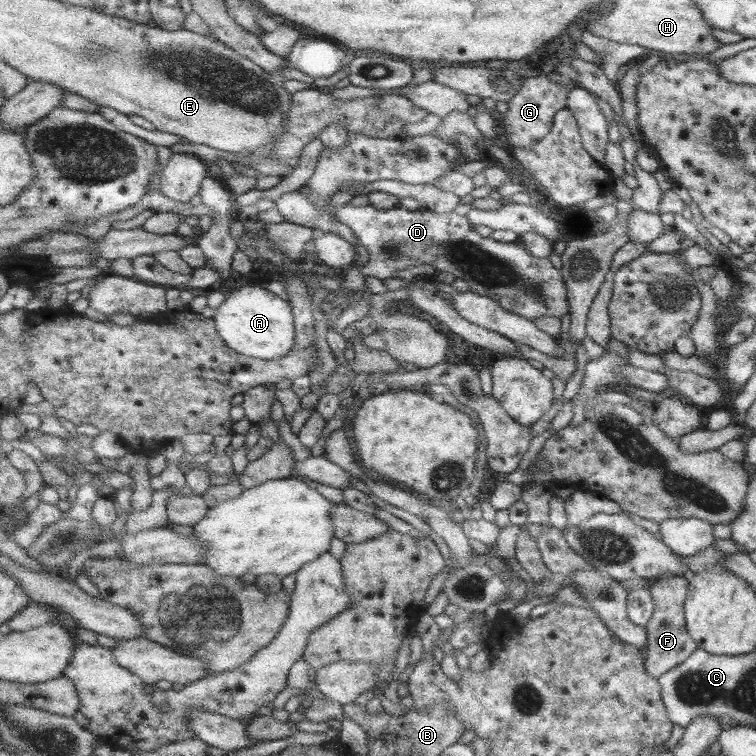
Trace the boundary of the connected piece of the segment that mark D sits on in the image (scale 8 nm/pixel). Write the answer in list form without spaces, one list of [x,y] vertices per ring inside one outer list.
[[[332,199],[327,202],[327,212],[351,226],[368,250],[369,262],[360,270],[366,277],[397,278],[402,270],[431,264],[439,271],[463,278],[472,291],[482,297],[494,298],[504,310],[531,321],[540,319],[540,316],[561,319],[569,313],[565,282],[548,257],[532,256],[518,241],[501,242],[482,236],[467,215],[454,211],[444,214],[423,209],[412,211],[405,207],[382,210],[372,204],[335,207]]]

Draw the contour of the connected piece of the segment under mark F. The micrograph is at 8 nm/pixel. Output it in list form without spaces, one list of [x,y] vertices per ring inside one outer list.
[[[667,575],[651,583],[649,588],[655,603],[652,616],[645,626],[647,657],[643,665],[645,671],[656,679],[677,664],[682,664],[697,649],[695,640],[688,634],[684,616],[688,584],[684,576]]]

